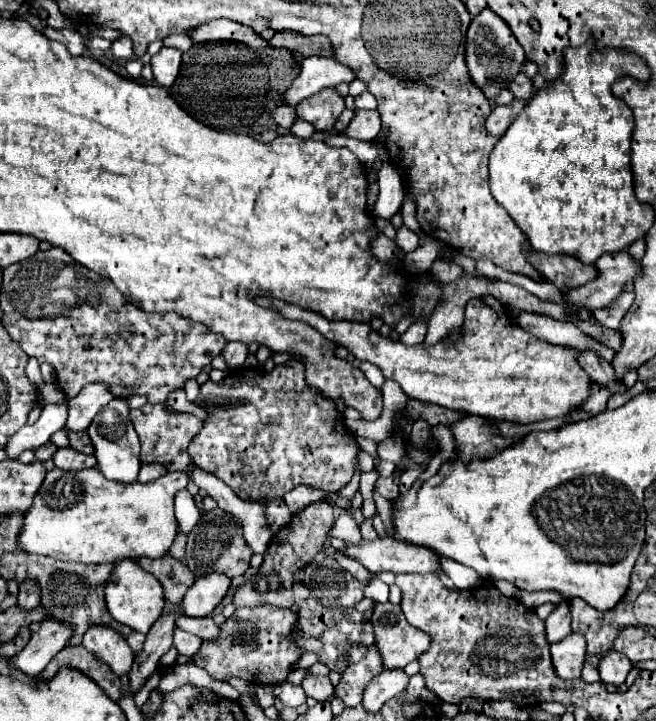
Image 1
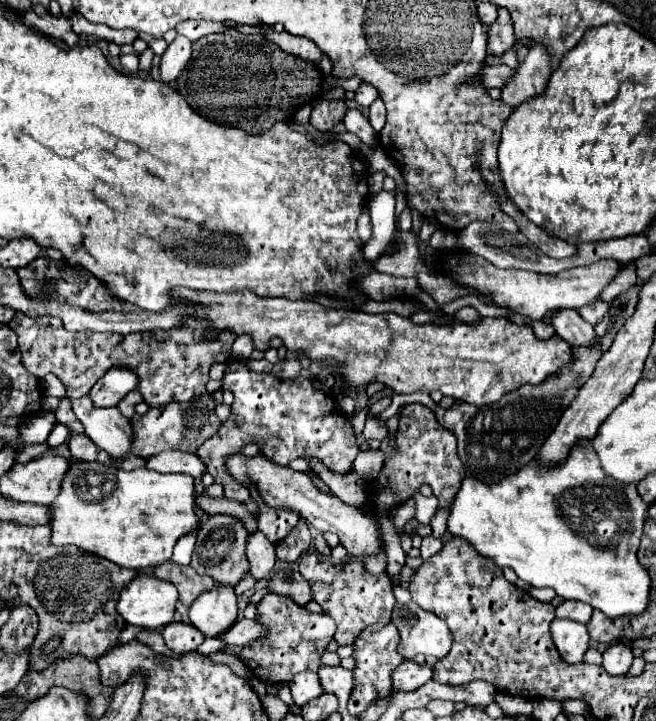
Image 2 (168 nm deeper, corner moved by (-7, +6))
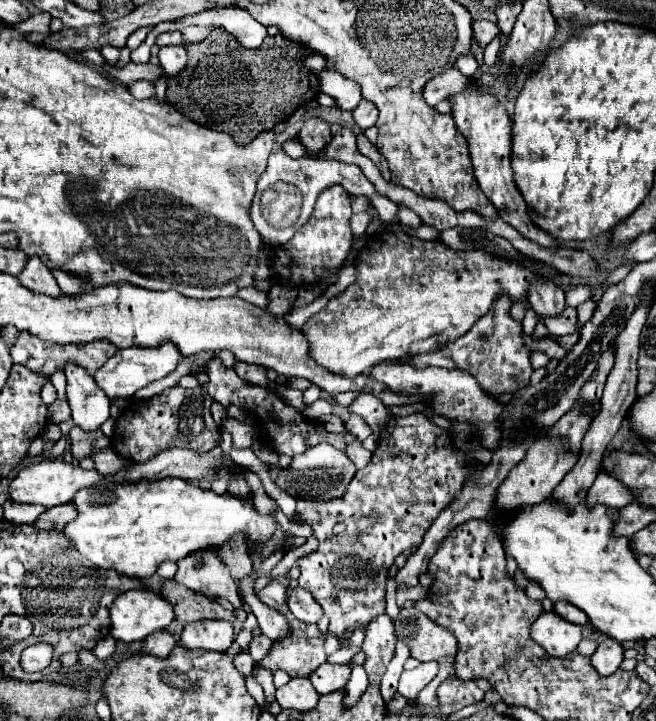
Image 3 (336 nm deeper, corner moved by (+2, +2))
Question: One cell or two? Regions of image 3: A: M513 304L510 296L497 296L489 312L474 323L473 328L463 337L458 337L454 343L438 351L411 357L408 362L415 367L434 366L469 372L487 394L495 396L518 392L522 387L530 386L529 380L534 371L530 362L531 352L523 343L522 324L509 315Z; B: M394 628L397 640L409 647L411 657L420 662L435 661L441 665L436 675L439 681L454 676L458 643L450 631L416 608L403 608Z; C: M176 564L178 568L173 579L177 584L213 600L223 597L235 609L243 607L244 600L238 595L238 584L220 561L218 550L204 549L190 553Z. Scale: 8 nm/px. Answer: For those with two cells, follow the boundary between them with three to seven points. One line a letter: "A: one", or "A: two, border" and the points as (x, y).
A: one
B: one
C: one

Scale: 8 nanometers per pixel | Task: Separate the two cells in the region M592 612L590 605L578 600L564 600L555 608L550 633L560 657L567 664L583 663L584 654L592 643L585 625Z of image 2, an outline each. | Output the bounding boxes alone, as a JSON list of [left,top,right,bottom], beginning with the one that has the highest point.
[[555,600,593,623],[550,619,592,664]]

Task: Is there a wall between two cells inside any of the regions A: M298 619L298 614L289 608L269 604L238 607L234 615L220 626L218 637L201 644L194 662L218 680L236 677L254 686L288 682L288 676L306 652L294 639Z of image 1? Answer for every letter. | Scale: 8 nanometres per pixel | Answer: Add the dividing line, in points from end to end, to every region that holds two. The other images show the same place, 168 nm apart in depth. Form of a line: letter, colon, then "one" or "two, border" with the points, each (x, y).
A: one

